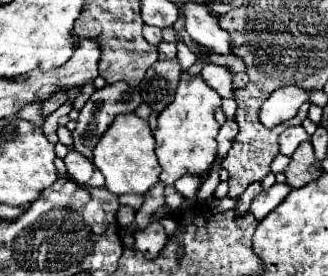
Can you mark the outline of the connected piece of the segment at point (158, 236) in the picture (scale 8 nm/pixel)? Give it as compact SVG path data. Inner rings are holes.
M156 220L148 228L138 230L134 234L134 246L136 246L136 250L140 250L148 260L158 256L158 252L166 244L166 240L168 240L168 236L166 236L162 224L156 222Z

